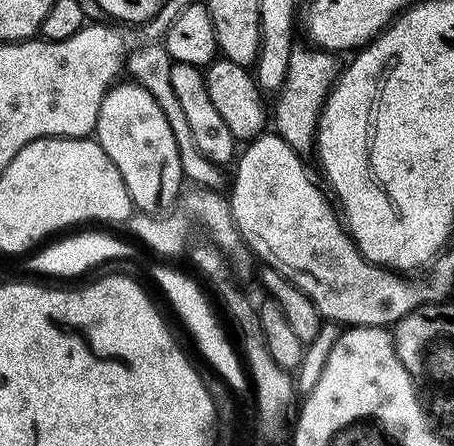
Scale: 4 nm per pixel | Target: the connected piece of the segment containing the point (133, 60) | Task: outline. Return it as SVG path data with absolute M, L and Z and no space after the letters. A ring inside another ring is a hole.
M143 42L131 49L126 57L126 72L135 83L141 84L162 106L162 114L166 114L166 122L170 122L170 131L174 133L174 142L178 142L178 158L182 162L182 170L189 181L193 180L193 185L201 189L223 193L229 187L230 176L221 165L214 163L194 142L194 134L190 134L190 126L186 119L186 114L182 111L182 105L178 103L178 98L174 95L174 85L170 82L170 70L174 63L171 54L165 50L163 43ZM226 172L226 173L224 173ZM223 190L223 191L222 191Z

